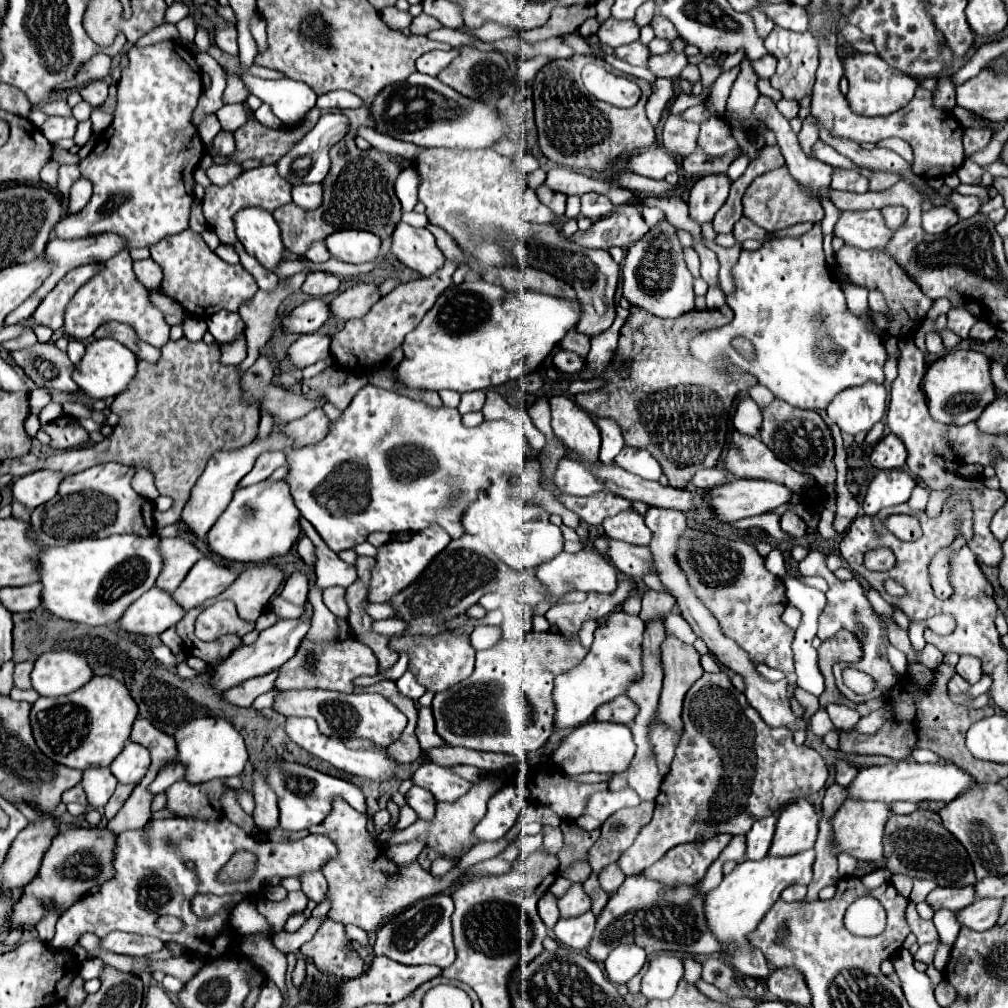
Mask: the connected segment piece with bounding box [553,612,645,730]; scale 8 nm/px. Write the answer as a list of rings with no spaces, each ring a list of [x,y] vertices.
[[[611,612],[605,622],[597,626],[587,658],[555,680],[555,730],[571,730],[587,722],[601,704],[625,694],[627,688],[641,678],[644,630],[645,623],[639,616],[629,616],[625,612]]]

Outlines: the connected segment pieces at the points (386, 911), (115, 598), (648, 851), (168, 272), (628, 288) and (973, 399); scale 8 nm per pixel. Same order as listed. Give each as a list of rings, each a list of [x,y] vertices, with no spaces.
[[[335,798],[333,800],[333,810],[325,818],[325,822],[321,822],[321,824],[317,824],[317,826],[311,828],[311,834],[325,834],[325,836],[329,836],[337,844],[337,848],[339,848],[339,856],[335,860],[327,862],[323,866],[323,870],[321,870],[323,876],[327,878],[327,882],[329,882],[329,892],[327,892],[327,898],[331,900],[329,918],[333,918],[335,922],[341,922],[341,924],[355,924],[355,926],[363,928],[365,932],[377,930],[379,924],[383,922],[383,918],[395,916],[397,912],[409,908],[413,902],[447,890],[453,884],[453,878],[455,878],[455,876],[447,876],[447,880],[435,880],[417,862],[411,864],[411,866],[401,868],[401,866],[393,864],[391,860],[387,860],[387,856],[383,854],[383,850],[379,850],[375,846],[375,842],[373,842],[375,836],[367,832],[367,816],[361,814],[361,812],[357,812],[357,810],[353,810],[353,808],[349,808],[343,798]]]
[[[123,534],[101,540],[85,538],[79,542],[69,542],[61,548],[43,548],[39,558],[35,558],[41,572],[39,582],[43,584],[41,602],[53,616],[63,620],[89,626],[117,622],[131,602],[155,586],[155,580],[163,568],[157,540],[157,534],[147,538]]]
[[[719,672],[719,674],[703,674],[691,688],[689,692],[685,694],[685,702],[683,702],[683,724],[685,724],[685,730],[683,730],[683,736],[677,744],[677,752],[675,752],[675,758],[673,758],[673,764],[671,764],[671,770],[669,770],[669,776],[663,778],[663,784],[661,784],[661,792],[655,800],[655,814],[651,818],[651,822],[639,832],[637,840],[633,842],[633,846],[629,846],[621,858],[617,860],[621,870],[625,872],[625,876],[631,876],[631,874],[639,874],[643,872],[647,866],[651,866],[653,862],[657,862],[667,850],[671,850],[673,846],[677,844],[685,844],[685,842],[697,842],[697,840],[705,840],[705,838],[711,838],[715,834],[721,834],[721,832],[729,832],[729,834],[747,834],[749,828],[753,826],[753,822],[757,822],[759,818],[765,818],[769,814],[775,814],[779,812],[783,806],[787,806],[789,802],[797,800],[797,798],[805,798],[805,796],[811,796],[815,792],[819,792],[823,786],[825,786],[825,780],[827,780],[827,766],[821,758],[819,752],[815,752],[813,748],[809,746],[797,746],[793,742],[793,732],[789,728],[771,728],[771,726],[765,726],[765,722],[761,722],[761,716],[757,714],[757,710],[753,710],[749,704],[747,704],[747,698],[743,692],[735,690],[731,680],[727,678],[725,672]]]
[[[183,230],[173,236],[165,236],[161,242],[149,246],[151,258],[163,270],[161,292],[179,302],[189,314],[207,316],[217,310],[239,312],[239,306],[253,298],[257,292],[255,278],[241,264],[227,264],[209,250],[203,238],[193,230]]]
[[[665,218],[655,228],[651,228],[641,240],[629,246],[621,268],[623,276],[623,296],[659,318],[677,318],[695,308],[693,276],[687,270],[683,246],[677,238],[677,228]]]
[[[959,348],[947,352],[929,366],[923,378],[923,390],[929,402],[929,414],[933,414],[933,418],[937,418],[937,422],[941,424],[955,426],[975,422],[983,408],[997,398],[989,376],[989,358],[985,358],[985,354],[981,352]]]

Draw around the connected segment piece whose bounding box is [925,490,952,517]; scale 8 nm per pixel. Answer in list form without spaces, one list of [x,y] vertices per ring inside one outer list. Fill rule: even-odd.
[[[930,491],[929,500],[925,511],[931,517],[938,516],[943,507],[945,499],[952,495],[952,491]]]

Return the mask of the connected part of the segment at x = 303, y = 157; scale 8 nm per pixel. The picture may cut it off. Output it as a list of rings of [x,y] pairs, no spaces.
[[[341,112],[337,114],[323,114],[319,118],[319,122],[315,124],[315,128],[289,152],[285,154],[279,162],[277,162],[277,170],[279,174],[289,180],[293,186],[297,184],[315,184],[315,182],[323,182],[329,168],[331,168],[331,162],[329,162],[329,150],[335,142],[339,142],[347,132],[349,132],[349,118]]]

